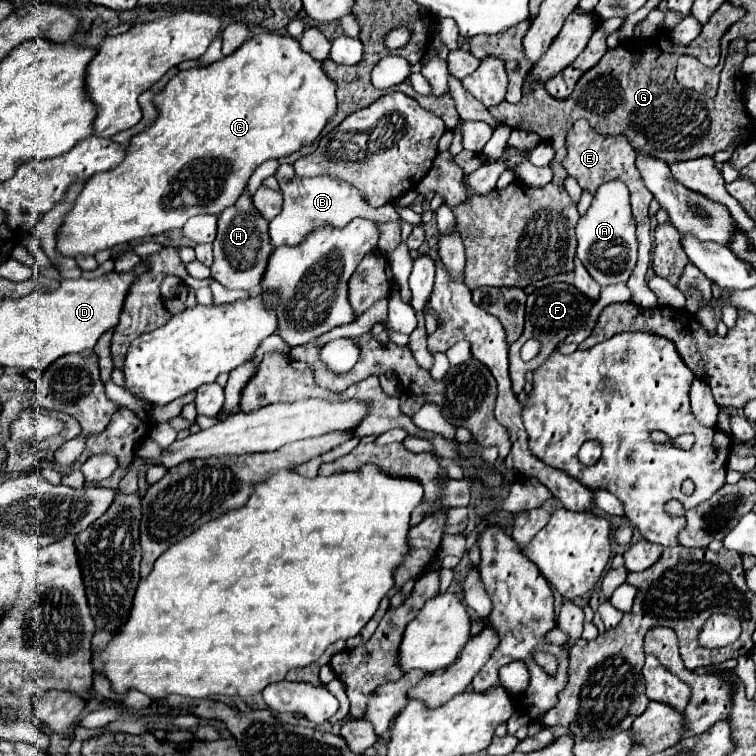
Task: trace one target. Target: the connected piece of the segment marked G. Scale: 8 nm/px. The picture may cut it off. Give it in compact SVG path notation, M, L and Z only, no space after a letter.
M725 1L711 17L709 21L701 27L701 33L699 37L689 43L687 47L681 47L677 43L673 43L669 39L669 35L661 35L665 37L665 45L661 41L637 41L637 47L627 47L627 45L619 45L615 49L607 49L607 53L603 55L603 59L591 67L589 71L585 71L581 75L581 79L577 81L573 93L567 97L567 99L555 99L551 97L543 85L535 84L528 81L529 73L525 76L524 85L531 86L531 93L523 95L519 103L499 103L495 107L489 109L489 113L493 115L495 121L503 123L503 125L509 125L511 129L525 129L525 131L533 131L533 133L539 133L541 139L545 141L551 141L551 145L557 149L557 155L555 159L551 161L551 171L553 171L553 185L559 185L563 187L563 181L569 177L569 173L565 171L563 167L563 161L567 157L567 131L571 129L571 125L577 121L577 119L587 119L589 125L601 133L601 135L623 135L627 137L627 141L633 145L635 151L639 151L641 155L647 155L647 157L653 157L653 159L659 159L659 161L665 161L669 165L673 163L681 163L681 161L689 161L689 159L697 159L697 157L711 157L715 151L727 151L727 147L731 143L735 143L735 137L741 133L743 129L743 139L741 141L747 141L747 123L749 123L749 129L753 129L753 133L749 133L749 137L755 137L755 125L753 125L753 119L751 115L745 113L745 105L741 103L741 91L743 91L743 73L741 73L741 61L745 59L745 43L743 41L731 41L729 43L729 55L727 55L727 61L725 61L725 67L721 71L721 81L719 81L719 91L715 97L705 97L705 95L699 95L695 91L687 91L687 89L681 89L679 83L675 81L675 63L677 63L677 57L681 53L689 53L689 55L695 55L697 59L701 59L705 65L717 65L719 63L719 39L721 35L727 31L729 25L733 25L737 19L745 17L747 11L745 7L737 7L729 1Z

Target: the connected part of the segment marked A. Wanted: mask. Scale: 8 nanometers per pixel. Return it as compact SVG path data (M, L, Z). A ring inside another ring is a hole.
M619 181L603 183L587 213L577 223L577 255L587 267L589 275L601 285L625 283L637 263L637 239L635 239L635 219L631 215L627 187Z

